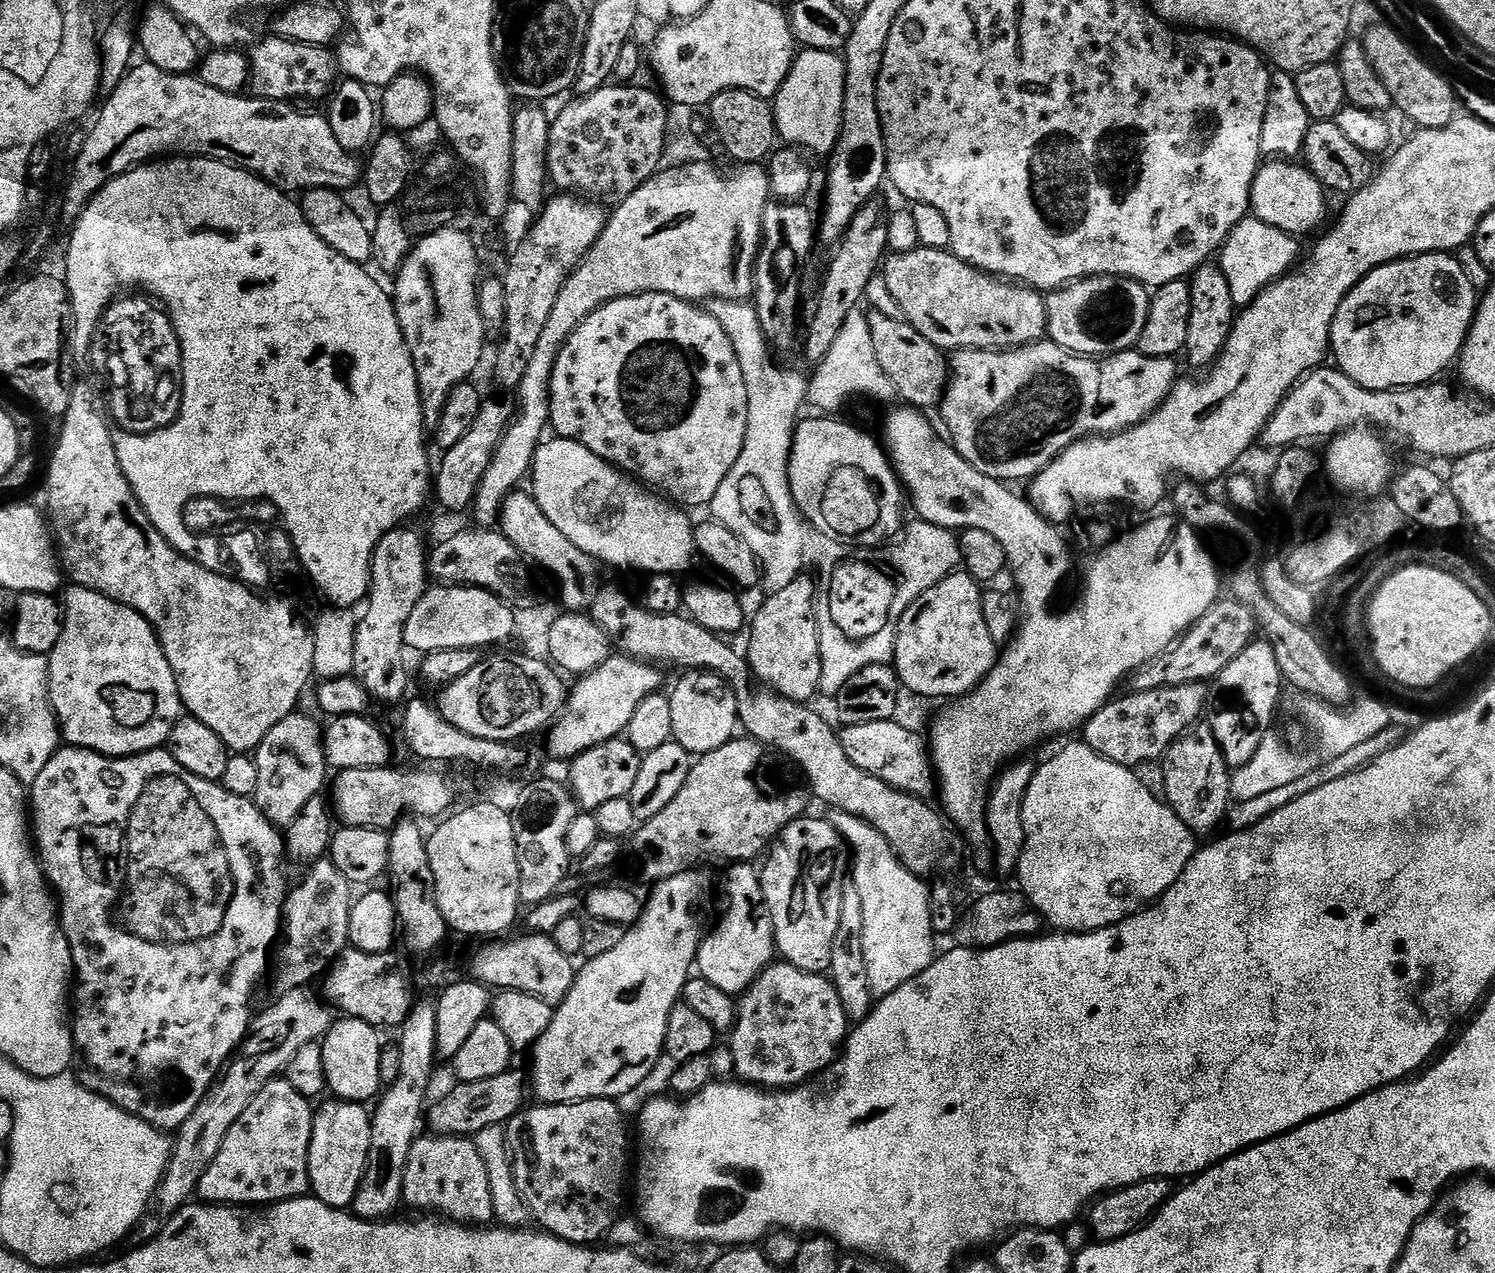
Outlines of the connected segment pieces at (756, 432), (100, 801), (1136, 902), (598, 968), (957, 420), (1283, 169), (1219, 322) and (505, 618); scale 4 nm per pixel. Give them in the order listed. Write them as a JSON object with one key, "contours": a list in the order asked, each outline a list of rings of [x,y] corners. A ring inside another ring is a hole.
{"contours":[[[[714,300],[711,301],[710,311],[714,318],[718,318],[722,330],[726,330],[738,354],[738,362],[746,378],[748,395],[748,429],[744,439],[744,449],[742,454],[738,454],[738,462],[734,462],[734,470],[730,470],[722,486],[718,486],[718,494],[714,494],[710,511],[716,515],[713,516],[715,523],[724,524],[730,530],[734,530],[734,534],[741,536],[750,546],[750,550],[754,550],[762,569],[762,588],[765,588],[763,591],[771,594],[782,590],[782,586],[794,582],[796,576],[812,570],[812,544],[816,544],[812,542],[812,536],[817,536],[819,533],[797,508],[788,481],[788,459],[792,453],[792,439],[796,436],[796,425],[802,416],[800,411],[804,408],[804,399],[808,396],[809,406],[817,408],[820,411],[817,413],[840,414],[851,400],[856,400],[859,396],[865,396],[868,400],[881,400],[882,403],[891,405],[897,399],[896,387],[894,382],[890,382],[890,378],[886,378],[886,370],[882,370],[882,365],[878,363],[867,311],[857,310],[850,314],[850,318],[846,318],[842,331],[830,346],[826,358],[822,358],[822,362],[815,365],[813,372],[816,373],[813,374],[809,384],[800,380],[798,373],[787,372],[772,361],[772,356],[768,353],[770,343],[764,336],[762,326],[759,324],[759,316],[751,303],[739,300]]],[[[71,746],[61,747],[60,751],[54,754],[54,758],[50,758],[50,762],[46,762],[46,767],[42,770],[42,774],[38,774],[38,778],[30,786],[30,828],[34,833],[34,848],[38,853],[38,859],[44,869],[45,877],[49,885],[54,889],[55,895],[58,897],[60,925],[64,928],[64,933],[68,939],[68,945],[72,951],[72,967],[74,969],[74,1015],[71,1017],[70,1023],[72,1025],[74,1075],[85,1088],[89,1088],[91,1092],[97,1092],[100,1096],[104,1096],[111,1104],[117,1104],[118,1107],[122,1110],[126,1110],[131,1116],[136,1116],[139,1120],[145,1120],[148,1124],[153,1124],[155,1128],[159,1128],[160,1131],[165,1134],[175,1133],[182,1126],[182,1122],[186,1122],[186,1118],[190,1118],[190,1114],[196,1105],[197,1097],[195,1095],[184,1096],[177,1104],[147,1104],[147,1090],[144,1088],[136,1088],[136,1084],[148,1084],[151,1080],[156,1080],[159,1076],[164,1076],[169,1072],[170,1075],[177,1076],[180,1080],[185,1080],[185,1082],[196,1091],[196,1094],[203,1094],[216,1083],[220,1073],[224,1070],[225,1064],[231,1060],[232,1055],[236,1052],[236,1049],[239,1048],[240,1043],[248,1036],[254,1019],[254,1011],[252,1012],[252,995],[255,994],[256,987],[260,984],[260,979],[262,979],[267,972],[269,975],[270,961],[273,959],[274,949],[277,947],[278,941],[282,936],[284,902],[288,899],[288,893],[290,891],[288,872],[284,869],[284,864],[286,865],[285,837],[282,835],[281,829],[270,823],[270,821],[260,813],[259,808],[256,807],[255,799],[247,796],[239,796],[238,794],[230,794],[225,790],[223,783],[215,780],[207,780],[206,778],[198,778],[194,774],[190,774],[190,770],[178,766],[178,762],[172,757],[171,751],[157,750],[154,752],[143,752],[137,756],[103,756],[102,754],[91,752],[85,748],[74,748]]],[[[1083,742],[1066,745],[1057,756],[1050,757],[1044,765],[1041,763],[1037,767],[1034,778],[1030,782],[1030,790],[1026,790],[1026,798],[1024,799],[1024,835],[1024,852],[1020,855],[1018,869],[1019,891],[1027,897],[1032,908],[1047,923],[1049,920],[1056,927],[1053,929],[1064,934],[1096,932],[1099,928],[1109,928],[1111,924],[1122,922],[1132,913],[1139,912],[1145,906],[1159,900],[1166,889],[1174,886],[1174,882],[1184,873],[1186,866],[1198,851],[1197,837],[1184,825],[1182,818],[1178,818],[1178,814],[1174,814],[1174,810],[1167,802],[1154,798],[1154,795],[1150,794],[1149,790],[1138,782],[1133,769],[1118,762],[1110,762],[1105,756],[1099,756],[1094,750],[1090,750],[1090,746]]],[[[689,870],[679,872],[665,880],[657,880],[651,885],[652,893],[649,894],[648,900],[643,901],[640,919],[631,925],[621,935],[618,946],[614,950],[602,954],[598,958],[587,961],[583,967],[577,971],[576,980],[570,986],[570,994],[552,1013],[550,1026],[534,1047],[531,1049],[532,1055],[532,1076],[530,1072],[530,1092],[533,1097],[537,1096],[540,1104],[573,1104],[583,1100],[616,1100],[629,1092],[635,1093],[636,1087],[654,1070],[656,1064],[661,1063],[665,1055],[664,1039],[666,1038],[666,1022],[670,1022],[670,1010],[681,999],[684,993],[686,982],[693,975],[694,965],[696,962],[696,951],[700,948],[702,931],[700,932],[700,903],[708,896],[708,880],[703,876],[703,871]]],[[[1051,342],[999,352],[964,348],[951,353],[948,386],[938,412],[944,415],[952,447],[974,470],[982,470],[982,474],[995,480],[1028,482],[1070,445],[1093,436],[1125,432],[1151,416],[1177,382],[1176,363],[1173,358],[1150,358],[1135,350],[1103,358],[1077,356]]],[[[1264,162],[1254,178],[1250,212],[1253,217],[1277,227],[1287,235],[1304,238],[1307,232],[1325,227],[1324,196],[1326,197],[1324,185],[1317,182],[1312,172],[1302,170],[1299,163]]],[[[1209,262],[1197,268],[1190,277],[1190,330],[1186,330],[1186,346],[1183,355],[1188,356],[1188,364],[1192,368],[1207,370],[1215,364],[1222,354],[1226,342],[1236,325],[1238,307],[1230,290],[1221,265]]],[[[435,585],[424,592],[403,632],[409,651],[427,654],[444,649],[487,649],[515,635],[515,609],[492,592],[472,585]]]]}

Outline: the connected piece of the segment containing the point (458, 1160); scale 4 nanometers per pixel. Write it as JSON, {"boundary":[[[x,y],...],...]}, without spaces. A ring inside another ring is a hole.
{"boundary":[[[417,1136],[414,1146],[410,1146],[410,1158],[406,1158],[403,1203],[417,1208],[417,1213],[431,1214],[454,1224],[491,1225],[496,1211],[490,1194],[490,1176],[475,1143],[462,1136]]]}

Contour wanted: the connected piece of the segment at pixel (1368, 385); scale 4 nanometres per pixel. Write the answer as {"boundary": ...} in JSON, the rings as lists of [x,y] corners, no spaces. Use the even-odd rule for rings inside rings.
{"boundary":[[[1431,252],[1425,256],[1410,256],[1407,260],[1395,260],[1366,274],[1346,294],[1342,306],[1332,323],[1330,352],[1340,371],[1358,382],[1366,390],[1389,392],[1392,388],[1416,388],[1441,379],[1448,367],[1457,363],[1468,340],[1472,319],[1476,317],[1478,293],[1470,284],[1468,274],[1455,255],[1447,252]]]}

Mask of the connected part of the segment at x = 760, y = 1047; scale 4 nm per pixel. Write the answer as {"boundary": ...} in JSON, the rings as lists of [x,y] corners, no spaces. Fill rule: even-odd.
{"boundary":[[[773,962],[744,991],[736,1004],[736,1023],[726,1045],[733,1052],[734,1073],[743,1083],[761,1090],[787,1090],[808,1083],[825,1072],[840,1055],[850,1021],[831,979],[818,972],[803,972],[787,962]]]}

